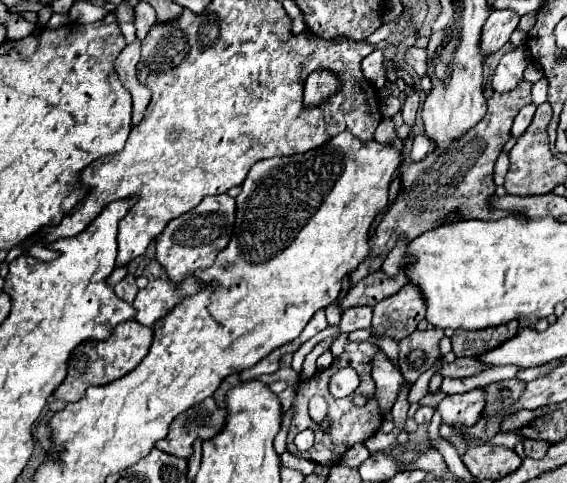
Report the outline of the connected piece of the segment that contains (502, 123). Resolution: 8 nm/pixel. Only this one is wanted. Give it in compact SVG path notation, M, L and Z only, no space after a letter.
M522 79L514 91L506 93L492 93L488 97L488 113L478 121L468 133L460 137L460 141L452 143L448 151L432 151L422 161L402 165L398 169L402 177L402 191L396 199L396 203L390 207L390 211L382 217L378 229L374 231L370 239L370 255L358 265L358 269L350 275L352 283L358 283L364 279L370 271L378 271L382 267L382 261L394 247L398 235L406 235L408 241L416 239L428 229L434 229L440 219L444 219L450 211L460 211L464 219L476 217L476 219L488 219L496 221L506 215L508 211L494 211L488 207L488 197L494 195L494 181L492 181L492 169L494 163L504 147L504 143L510 139L510 127L516 117L516 113L530 103L530 91L532 83Z

